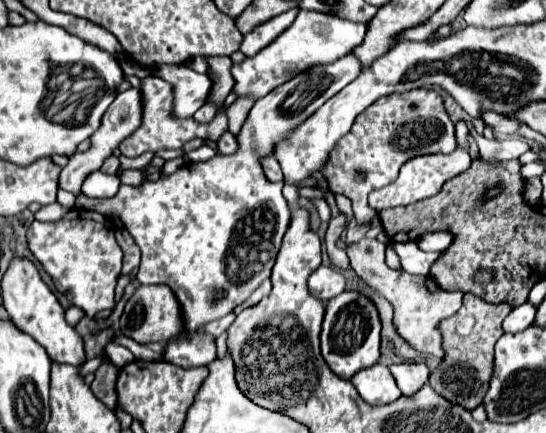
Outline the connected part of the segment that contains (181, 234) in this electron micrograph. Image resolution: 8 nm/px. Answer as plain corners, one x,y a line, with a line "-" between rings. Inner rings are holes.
354,55
340,57
328,65
310,67
254,103
236,137
236,153
214,155
202,163
186,163
168,177
144,181
142,187
120,185
118,195
112,199
92,199
86,195
76,197
76,207
92,209
106,217
118,215
122,219
124,227
130,231
142,251
142,263
136,275
140,283
164,283
176,293
182,305
186,331
192,337
172,343
164,351
166,361
180,367
198,367
210,363
216,357
216,343
210,335
196,333
196,329
208,321
232,313
236,305
244,303
252,291
270,277
282,237
290,223
290,209
282,197
282,183
272,183
266,179
260,159
274,155
274,145
282,141
282,137
290,137
290,133
302,125
302,121
314,115
318,107
322,107
358,75
360,63
-
248,219
258,221
256,227
260,227
258,235
254,231
256,243
250,245
254,263
248,267
238,265
230,269
230,257
234,249
232,239
244,235
242,225
246,227

